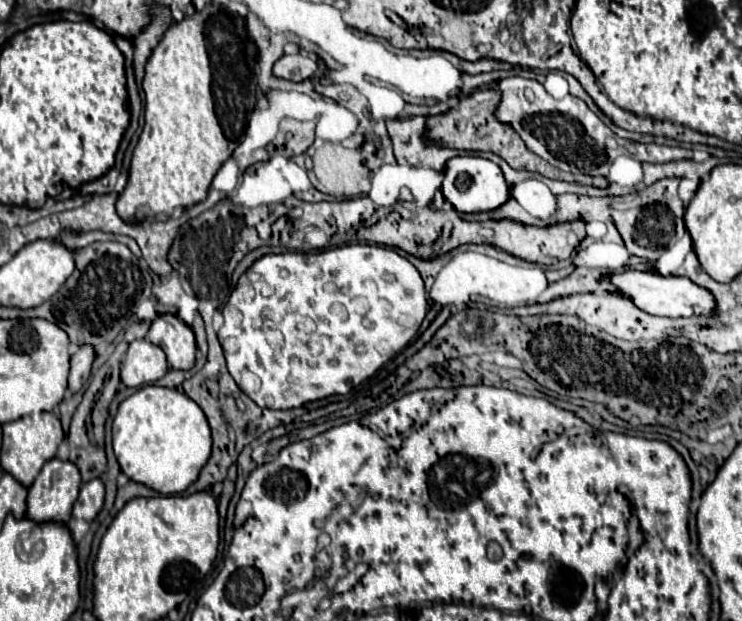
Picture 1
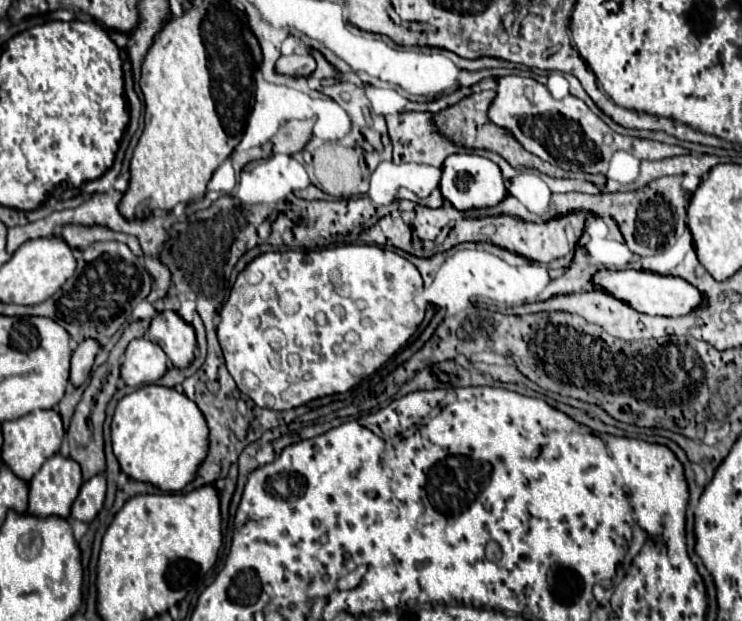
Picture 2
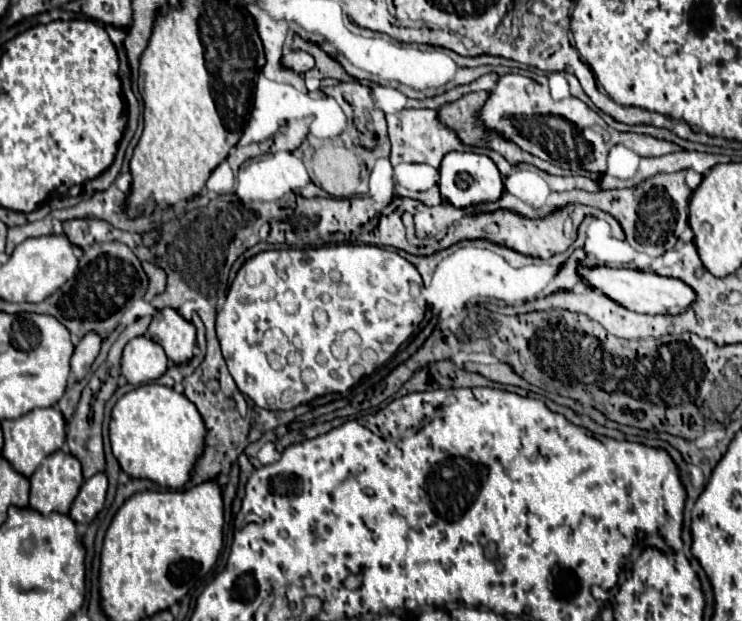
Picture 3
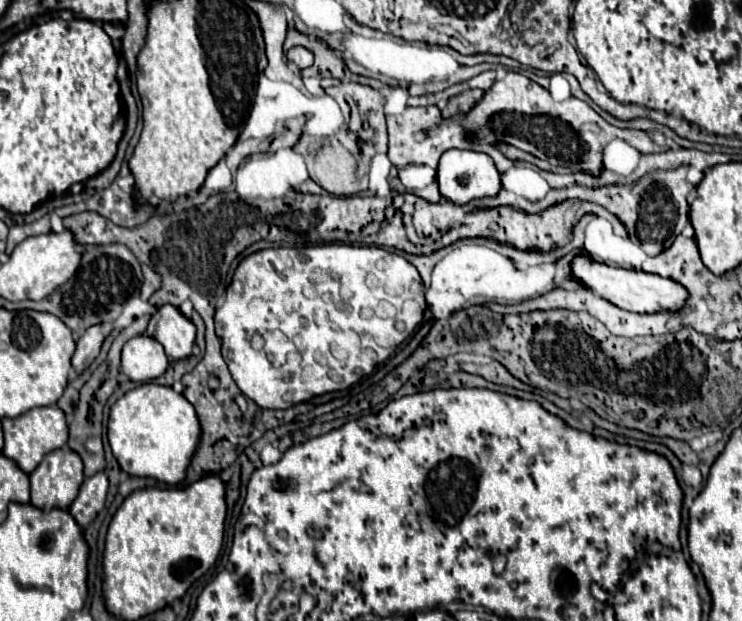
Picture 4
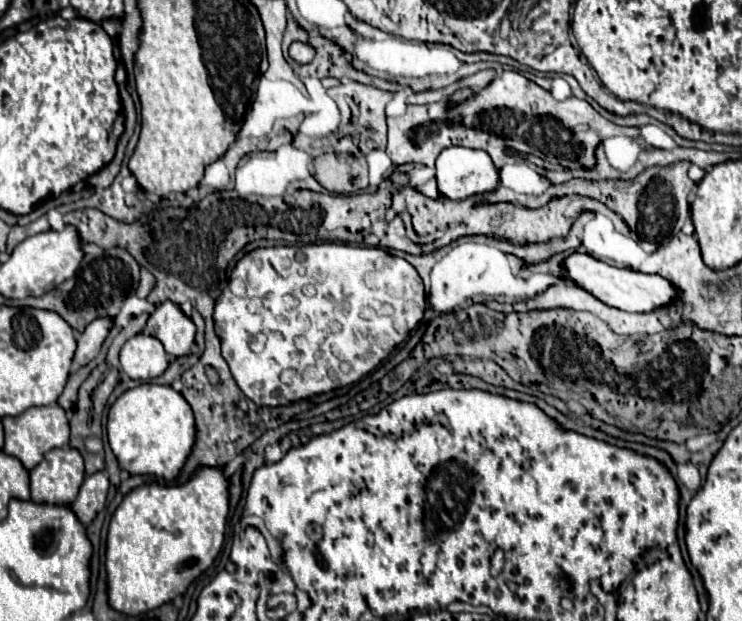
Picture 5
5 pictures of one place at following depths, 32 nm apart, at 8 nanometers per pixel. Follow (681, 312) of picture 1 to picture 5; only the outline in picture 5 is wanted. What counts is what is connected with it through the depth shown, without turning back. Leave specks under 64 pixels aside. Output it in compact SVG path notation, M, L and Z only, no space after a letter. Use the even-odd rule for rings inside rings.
M584 252L568 254L562 260L560 268L562 268L562 276L572 280L578 288L590 292L596 300L602 300L604 304L610 304L624 312L650 312L662 304L672 302L678 296L678 290L668 280L656 274L642 274L630 268L614 268Z

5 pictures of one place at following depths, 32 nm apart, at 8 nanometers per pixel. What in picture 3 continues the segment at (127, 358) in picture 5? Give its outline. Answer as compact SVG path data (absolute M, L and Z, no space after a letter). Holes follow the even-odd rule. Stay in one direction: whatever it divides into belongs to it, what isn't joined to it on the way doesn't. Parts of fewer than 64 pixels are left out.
M146 336L130 340L122 352L122 374L130 384L146 384L160 378L168 368L168 358L160 344Z

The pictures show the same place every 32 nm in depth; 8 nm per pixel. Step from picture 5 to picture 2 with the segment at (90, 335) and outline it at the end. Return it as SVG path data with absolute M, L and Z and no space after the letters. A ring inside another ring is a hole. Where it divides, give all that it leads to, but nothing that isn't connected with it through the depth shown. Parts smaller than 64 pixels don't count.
M92 338L80 342L74 348L74 352L72 352L72 370L70 370L70 380L72 380L74 386L80 386L88 378L98 350L100 350L100 344Z

